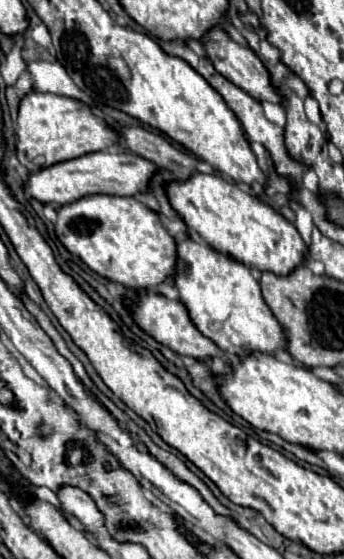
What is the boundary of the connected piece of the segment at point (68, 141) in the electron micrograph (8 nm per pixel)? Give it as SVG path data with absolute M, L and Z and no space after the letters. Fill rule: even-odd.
M29 92L21 98L17 108L17 158L23 166L35 168L35 172L43 164L35 164L37 156L43 156L47 162L45 166L71 160L83 156L87 152L107 150L115 144L117 134L107 128L105 120L95 116L91 108L79 100L57 96L49 92Z

